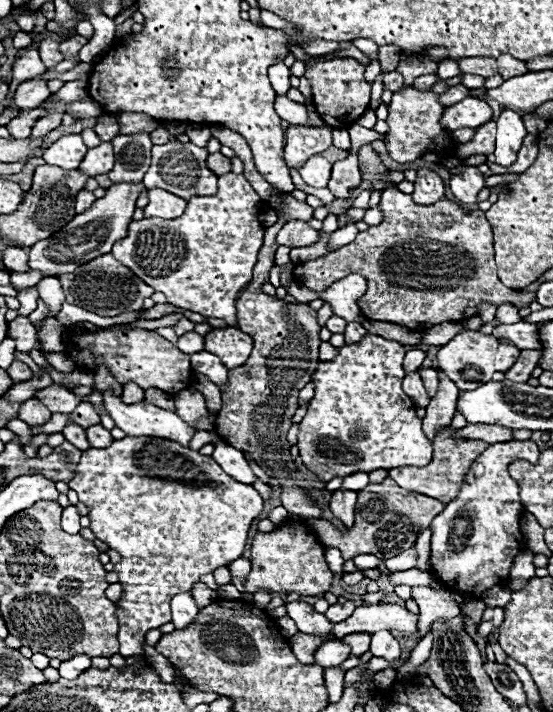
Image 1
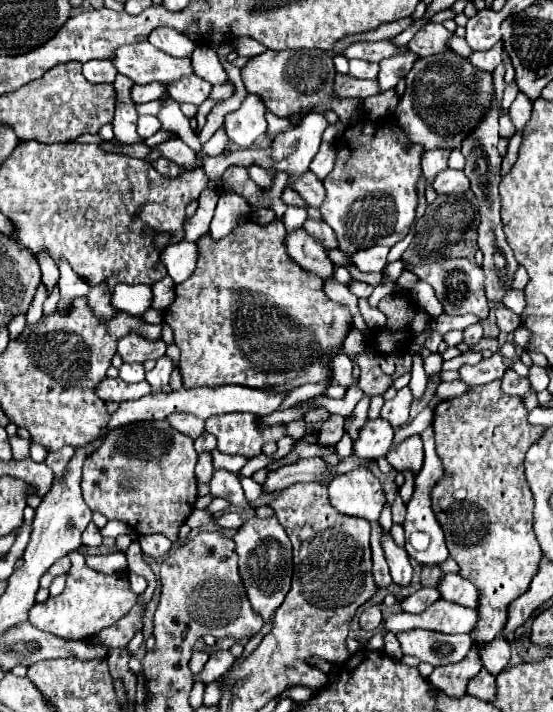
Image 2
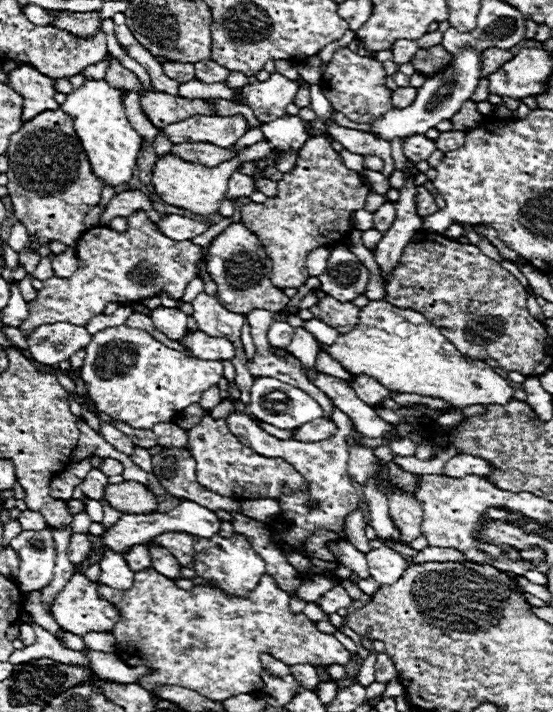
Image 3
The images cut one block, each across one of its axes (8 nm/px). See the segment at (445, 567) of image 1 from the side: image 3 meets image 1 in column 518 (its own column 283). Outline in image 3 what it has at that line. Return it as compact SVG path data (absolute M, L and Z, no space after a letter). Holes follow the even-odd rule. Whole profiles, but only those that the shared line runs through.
M334 406L332 420L340 426L334 438L322 442L294 442L294 440L278 440L264 432L250 416L242 412L232 412L226 418L230 432L240 438L242 444L256 450L266 458L282 458L294 466L302 474L302 478L310 484L308 494L284 496L280 500L280 518L272 524L272 540L280 546L282 554L302 576L334 576L338 562L334 554L328 550L328 542L346 540L344 536L344 518L360 506L360 496L352 486L352 478L348 474L348 444L346 438L352 432L350 418ZM306 502L318 502L320 508L314 510L306 506Z

